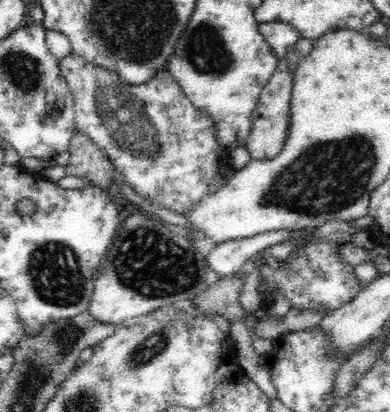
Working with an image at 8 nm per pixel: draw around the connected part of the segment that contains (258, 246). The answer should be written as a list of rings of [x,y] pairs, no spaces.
[[[296,229],[272,230],[249,238],[228,240],[217,245],[206,256],[206,265],[210,269],[209,274],[214,272],[221,277],[230,277],[238,273],[244,263],[248,262],[256,253],[264,251],[266,247],[272,247],[282,241],[288,241],[294,237]]]

